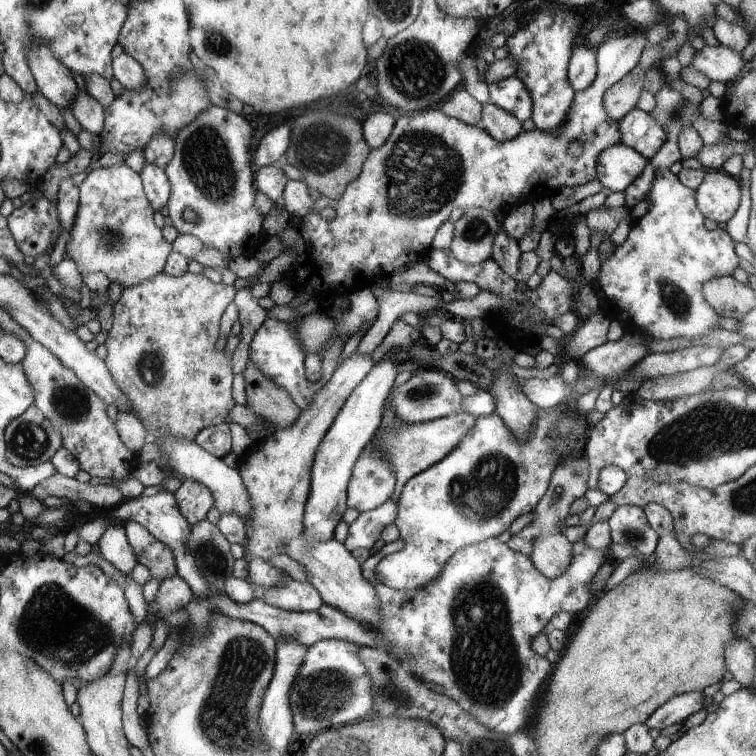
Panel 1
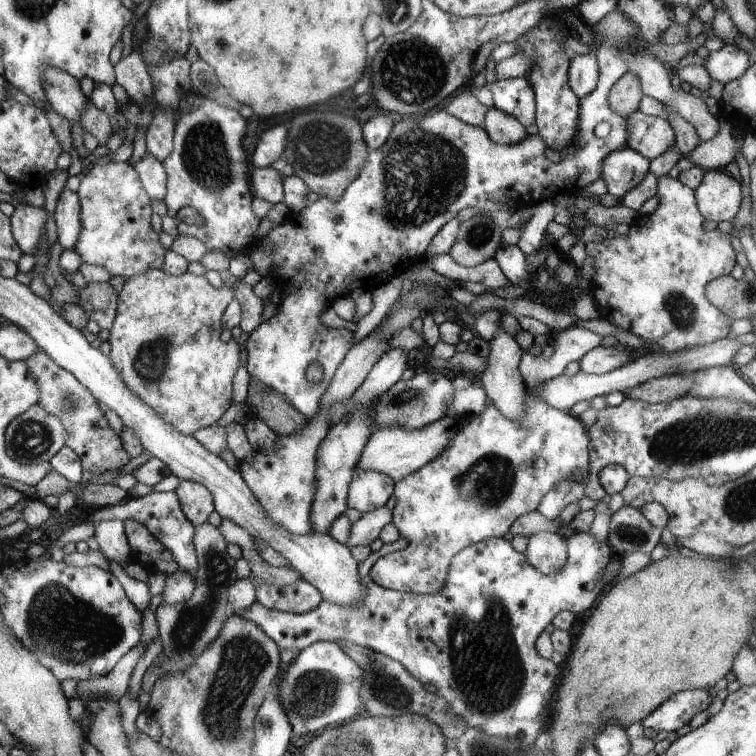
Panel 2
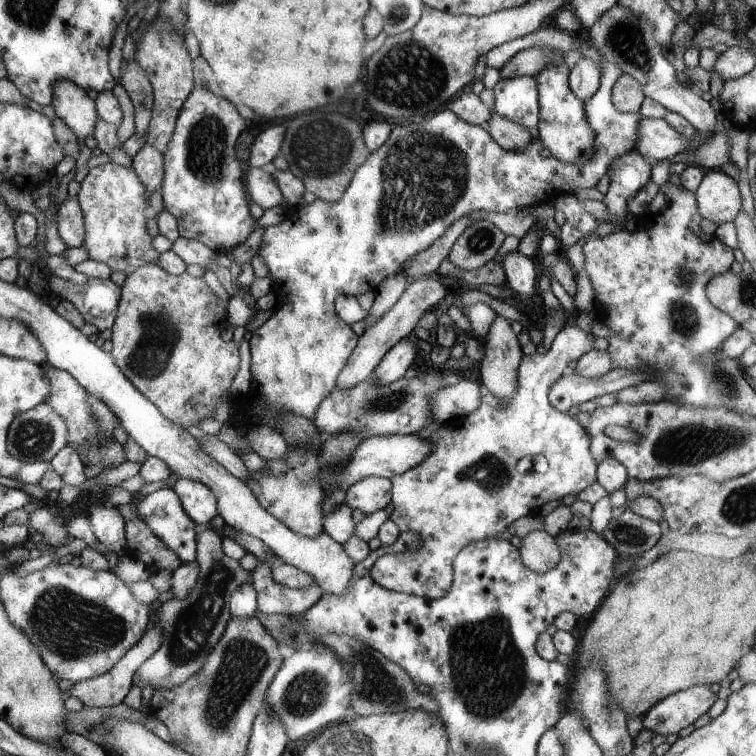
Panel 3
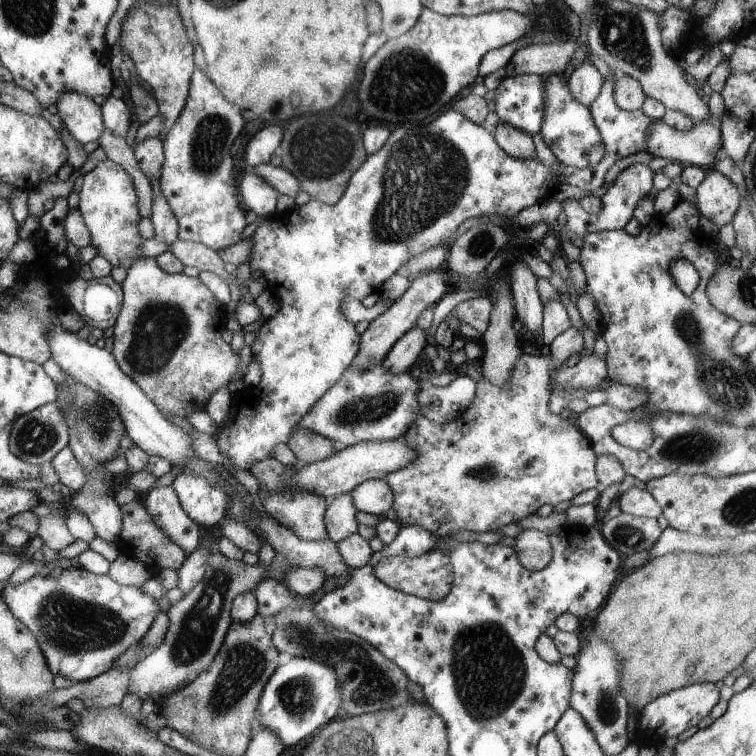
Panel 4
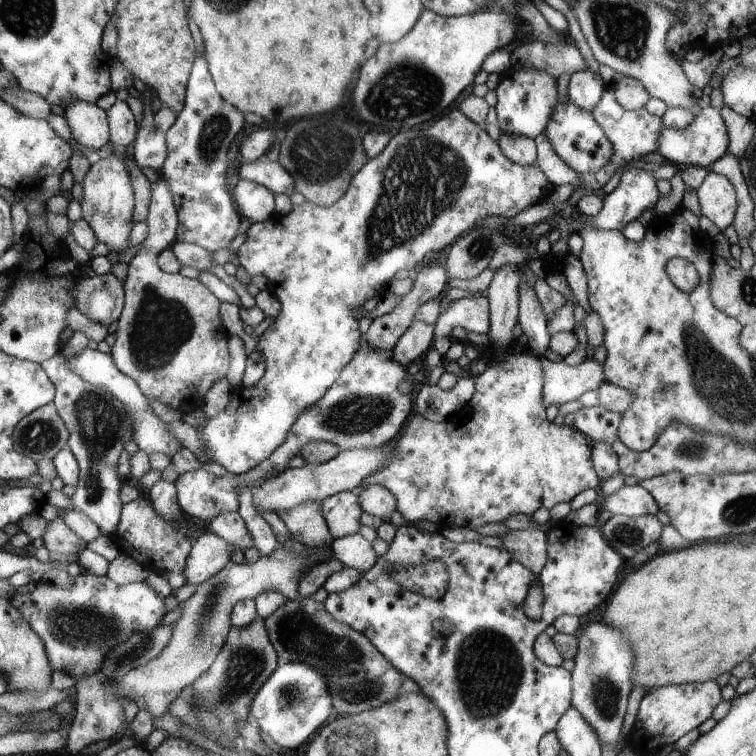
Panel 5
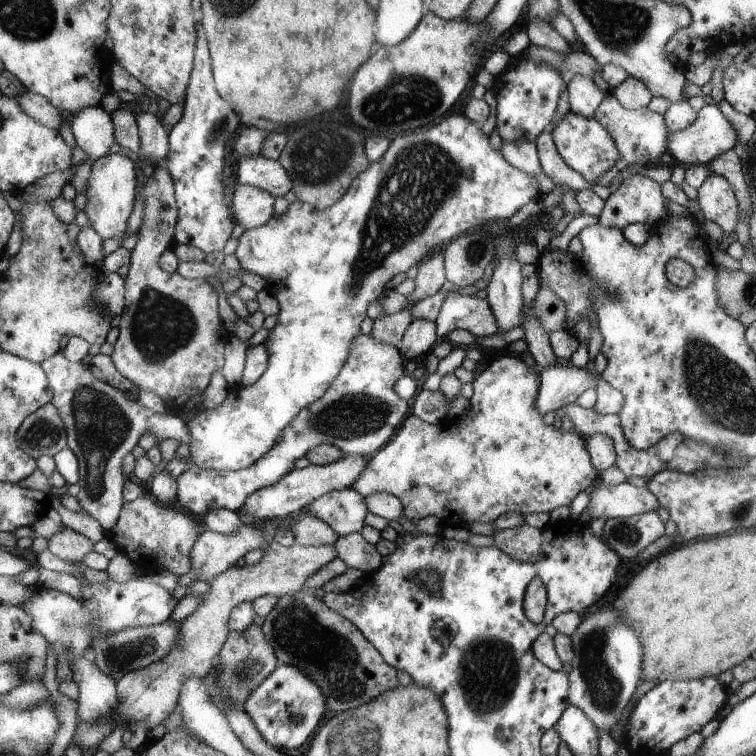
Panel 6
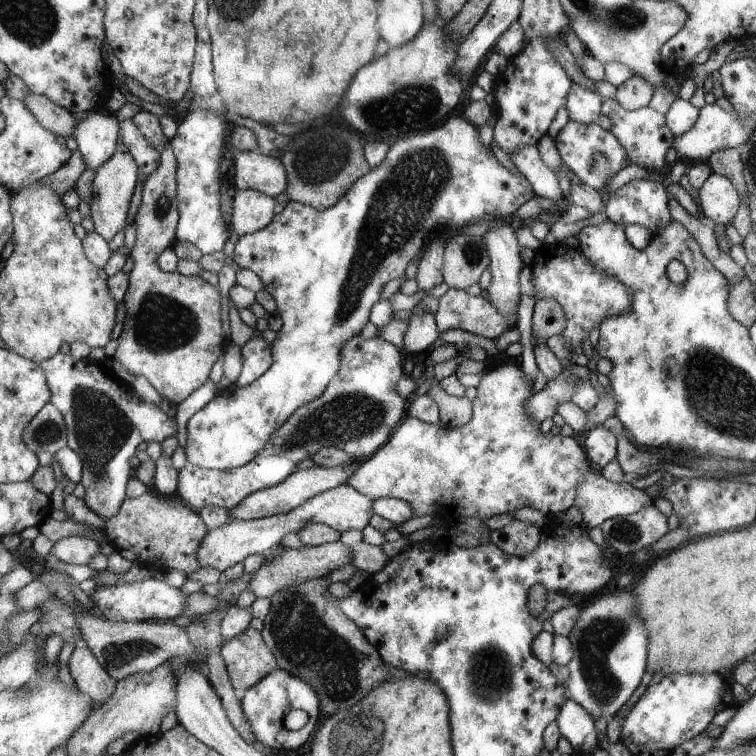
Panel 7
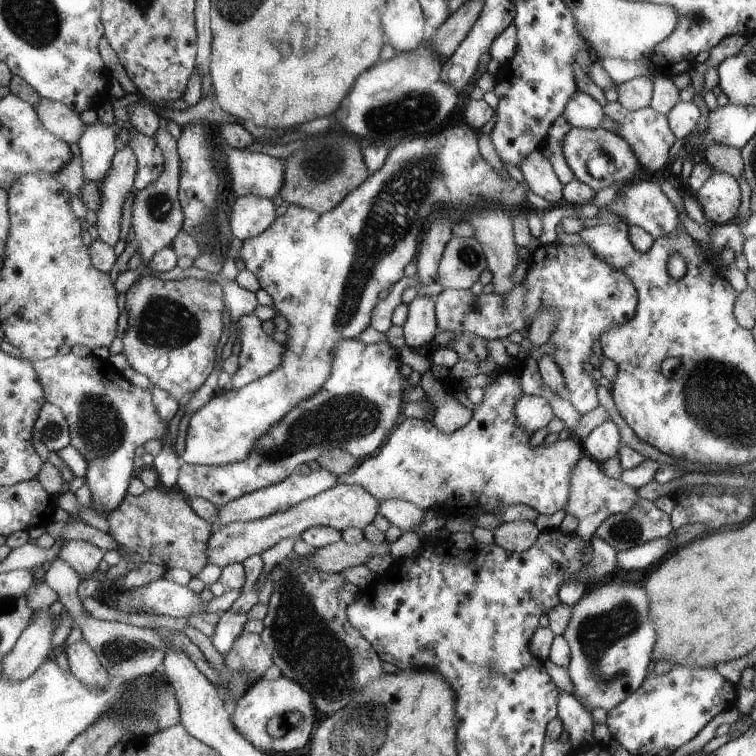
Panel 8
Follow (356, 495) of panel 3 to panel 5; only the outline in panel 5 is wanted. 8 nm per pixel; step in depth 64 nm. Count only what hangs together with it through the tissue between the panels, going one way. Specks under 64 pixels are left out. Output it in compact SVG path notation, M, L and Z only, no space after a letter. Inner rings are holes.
M370 484L368 488L359 488L357 491L360 508L364 513L389 521L396 512L396 497L388 488L380 484Z

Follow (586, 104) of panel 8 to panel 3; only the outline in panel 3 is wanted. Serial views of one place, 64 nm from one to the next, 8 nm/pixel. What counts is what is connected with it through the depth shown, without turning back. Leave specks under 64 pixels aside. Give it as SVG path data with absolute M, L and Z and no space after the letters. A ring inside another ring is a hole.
M574 56L570 87L585 103L592 98L600 86L601 67L591 58Z

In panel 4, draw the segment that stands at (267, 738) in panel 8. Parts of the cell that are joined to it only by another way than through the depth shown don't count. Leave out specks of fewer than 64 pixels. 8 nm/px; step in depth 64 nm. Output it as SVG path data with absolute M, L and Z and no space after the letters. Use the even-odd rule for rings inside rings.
M292 656L289 662L276 669L264 686L258 722L264 728L270 728L285 746L294 746L338 716L340 692L343 692L340 690L340 676L334 666L308 656Z

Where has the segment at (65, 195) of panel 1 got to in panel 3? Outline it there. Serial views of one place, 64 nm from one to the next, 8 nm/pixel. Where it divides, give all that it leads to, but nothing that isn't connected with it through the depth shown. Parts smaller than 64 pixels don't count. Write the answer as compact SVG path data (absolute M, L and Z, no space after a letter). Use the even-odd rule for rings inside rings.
M67 196L58 205L56 212L57 229L62 242L67 248L81 247L84 244L86 229L83 221L83 212L77 200L77 196Z

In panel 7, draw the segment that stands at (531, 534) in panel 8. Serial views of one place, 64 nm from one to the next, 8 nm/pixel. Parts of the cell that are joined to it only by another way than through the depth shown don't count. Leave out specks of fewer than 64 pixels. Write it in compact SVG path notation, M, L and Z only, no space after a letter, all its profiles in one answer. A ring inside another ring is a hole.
M515 518L508 526L490 531L490 542L509 555L526 558L538 548L540 535L541 529Z

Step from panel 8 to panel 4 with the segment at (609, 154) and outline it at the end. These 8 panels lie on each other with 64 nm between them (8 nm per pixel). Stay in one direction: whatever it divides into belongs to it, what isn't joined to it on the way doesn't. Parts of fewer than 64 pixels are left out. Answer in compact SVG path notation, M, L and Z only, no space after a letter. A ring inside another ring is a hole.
M552 74L543 76L546 87L546 108L544 108L544 122L540 128L542 140L548 144L556 160L563 166L574 168L594 168L606 154L603 137L599 127L592 120L591 110L576 100L569 88L566 88L566 76L564 74Z

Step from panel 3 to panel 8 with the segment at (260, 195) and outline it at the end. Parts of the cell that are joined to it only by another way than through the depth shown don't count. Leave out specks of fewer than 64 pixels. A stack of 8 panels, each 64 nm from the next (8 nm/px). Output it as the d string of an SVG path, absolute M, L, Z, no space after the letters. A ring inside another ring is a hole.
M238 196L230 216L233 236L244 241L262 234L276 220L276 208L272 199L264 196Z

